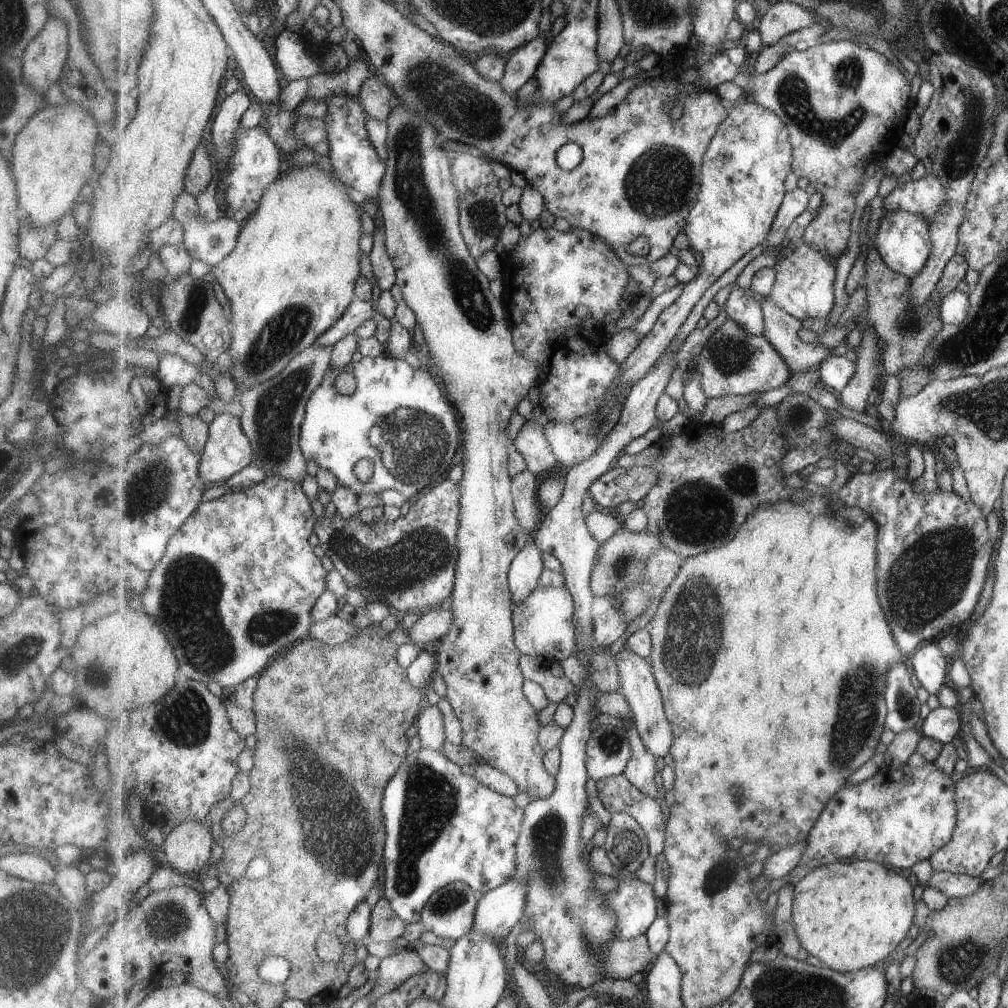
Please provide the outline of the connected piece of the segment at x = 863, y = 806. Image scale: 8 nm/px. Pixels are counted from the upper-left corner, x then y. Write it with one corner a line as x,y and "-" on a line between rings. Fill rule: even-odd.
885,760
875,775
862,784
847,784
829,801
809,833
803,856
791,871
791,881
801,882
817,867
849,861
873,861
898,872
908,873
909,868
913,868
921,860
929,860
951,842
958,825
958,813
956,783
937,764
929,761
923,766
905,763
900,769
893,770

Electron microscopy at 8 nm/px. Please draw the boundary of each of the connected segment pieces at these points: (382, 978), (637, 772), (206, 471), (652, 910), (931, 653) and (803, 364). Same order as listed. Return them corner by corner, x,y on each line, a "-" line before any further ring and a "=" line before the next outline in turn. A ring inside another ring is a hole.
407,947
400,953
381,960
373,991
374,1005
388,992
393,992
409,978
429,973
430,968
413,947
=
626,717
625,720
621,719
625,722
625,727
627,729
630,742
632,744
632,757
626,766
624,775
637,787
641,792
648,794
649,796
657,796
657,792
659,792
659,784
657,784
657,757
653,756
649,752
649,749
646,747
644,740
641,738
639,731
636,729
634,724
634,718
=
217,412
209,424
208,439
205,443
202,461
199,467
201,478
206,484
225,484
234,474
252,464
254,450
249,437
242,429
240,418
230,413
=
618,869
619,874
613,877
619,879
619,885
615,891
606,894
606,909
614,912
618,918
616,924
617,939
632,939
645,935
649,927
657,920
657,896
652,884
645,883
639,879
631,878
629,872
=
937,642
923,644
908,662
912,672
929,694
937,695
949,684
949,664
=
763,295
761,310
763,310
763,316
765,316
763,335
783,356
792,374
801,374
801,372
821,368
821,362
830,355
830,350
823,348
820,343
806,344
803,340
800,340
797,332
803,328
803,324
798,318
787,314
769,295

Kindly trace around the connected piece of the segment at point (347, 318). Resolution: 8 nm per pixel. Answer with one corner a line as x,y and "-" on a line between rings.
353,301
347,312
339,321
335,321
320,337
316,338
314,345
320,347
333,347
337,341
345,338
348,334
356,332
365,321
375,319
379,322
385,317
379,308
373,310
373,306
365,301

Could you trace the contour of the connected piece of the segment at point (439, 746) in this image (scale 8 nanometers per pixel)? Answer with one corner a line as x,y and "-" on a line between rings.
436,704
428,706
420,714
417,722
418,736
421,740
421,747
427,747
438,753
444,752
446,730
444,727
444,714

